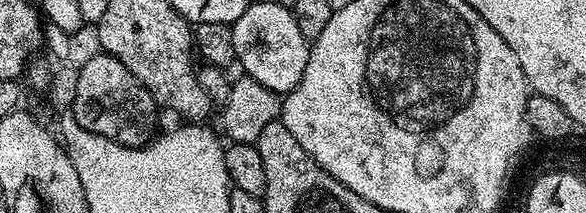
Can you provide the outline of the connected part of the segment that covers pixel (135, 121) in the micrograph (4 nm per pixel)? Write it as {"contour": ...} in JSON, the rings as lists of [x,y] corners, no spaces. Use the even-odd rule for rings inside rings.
{"contour":[[[97,54],[90,56],[82,64],[78,77],[73,81],[76,86],[76,98],[72,105],[72,115],[84,130],[112,138],[129,148],[149,145],[155,139],[154,127],[158,124],[160,105],[145,86],[137,80],[115,56]]]}

